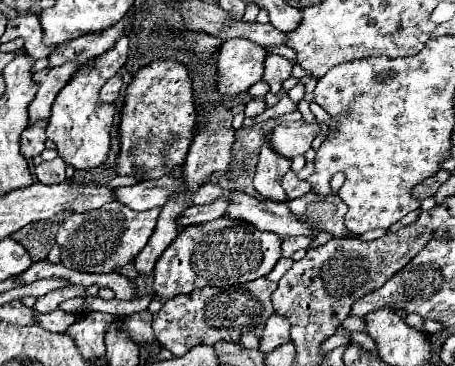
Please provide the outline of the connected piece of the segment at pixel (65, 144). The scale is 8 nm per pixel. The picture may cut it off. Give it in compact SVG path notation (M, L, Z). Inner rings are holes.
M126 27L122 37L116 41L116 45L110 51L82 63L82 67L72 75L72 79L58 93L52 105L52 117L46 127L46 137L56 143L58 155L76 169L88 169L88 167L102 165L110 149L110 125L114 121L114 105L100 103L98 91L124 65L128 57L126 49L128 49L130 31L132 27Z

